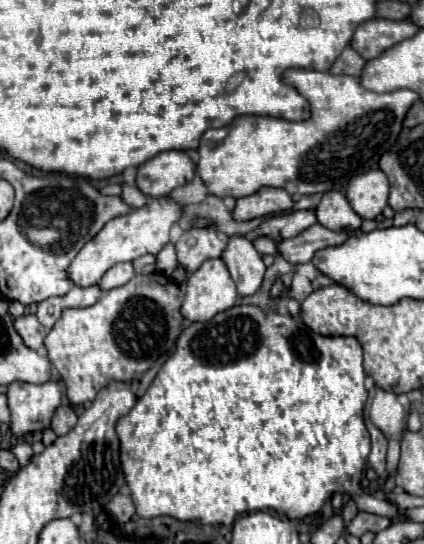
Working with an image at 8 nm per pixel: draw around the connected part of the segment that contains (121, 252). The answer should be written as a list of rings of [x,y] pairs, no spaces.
[[[156,198],[156,200],[148,202],[146,206],[132,210],[126,216],[112,218],[88,244],[84,244],[84,248],[72,260],[72,264],[70,264],[72,280],[76,282],[76,286],[82,286],[82,288],[94,286],[104,276],[104,272],[108,268],[112,268],[114,264],[130,262],[130,260],[144,256],[144,254],[156,256],[170,242],[168,232],[182,218],[182,212],[184,212],[182,206],[178,206],[174,200]]]

